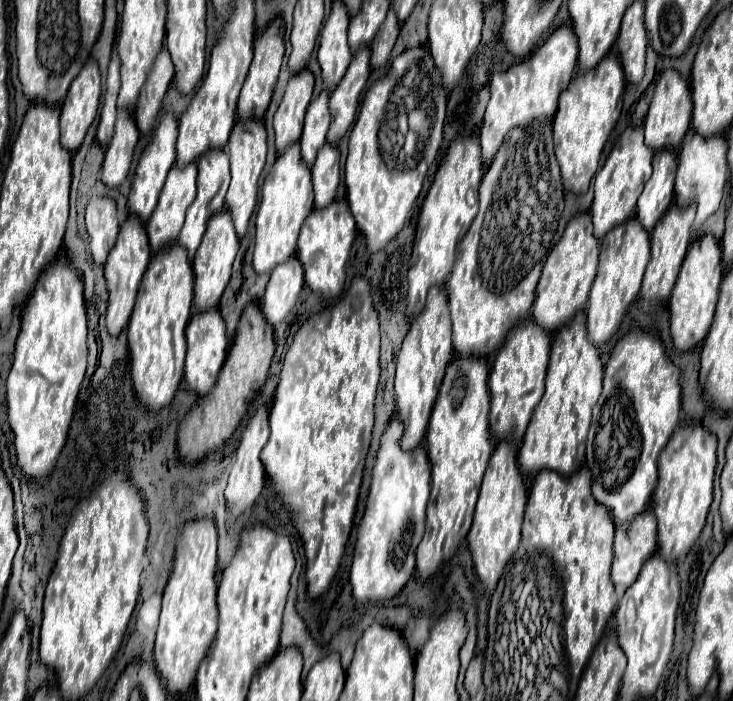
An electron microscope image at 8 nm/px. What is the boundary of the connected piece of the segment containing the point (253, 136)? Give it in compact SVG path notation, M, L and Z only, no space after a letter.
M251 119L251 121L237 121L233 127L233 133L229 137L229 153L231 153L231 185L227 191L227 209L233 215L235 231L239 237L247 233L249 219L255 211L257 205L257 195L259 195L259 177L265 167L267 159L267 131L263 121Z

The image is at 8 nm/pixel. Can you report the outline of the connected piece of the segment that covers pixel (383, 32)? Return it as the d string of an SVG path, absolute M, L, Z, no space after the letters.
M389 9L389 17L385 19L385 25L381 25L381 29L371 45L371 67L373 69L379 69L389 61L397 35L399 35L399 21L397 21L395 11Z

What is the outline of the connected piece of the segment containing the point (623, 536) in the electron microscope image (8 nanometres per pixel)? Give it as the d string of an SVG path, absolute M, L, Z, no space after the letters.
M653 511L641 513L637 519L633 519L633 525L629 529L621 529L621 525L615 531L615 559L613 559L613 583L619 589L627 589L639 575L643 563L655 553L657 549L657 521Z

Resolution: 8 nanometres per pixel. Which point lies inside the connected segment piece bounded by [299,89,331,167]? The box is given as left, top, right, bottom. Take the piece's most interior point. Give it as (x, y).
(317, 120)

